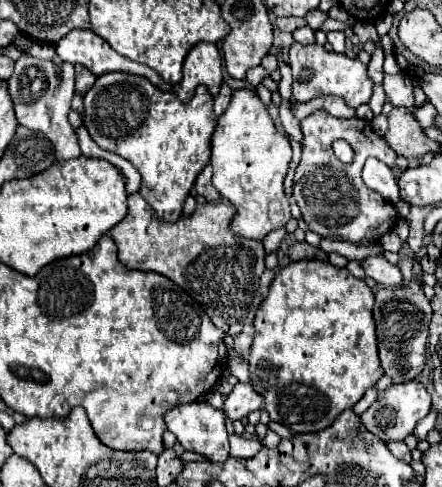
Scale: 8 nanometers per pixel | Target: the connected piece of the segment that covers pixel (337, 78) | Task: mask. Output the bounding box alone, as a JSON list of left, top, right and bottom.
[290,43,372,109]

